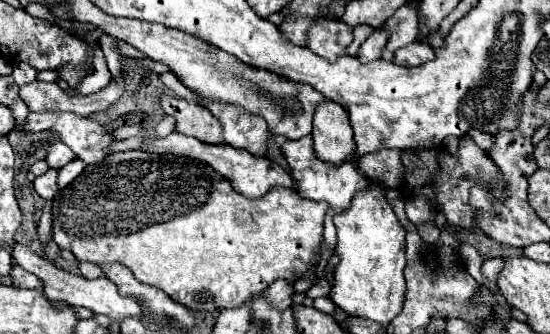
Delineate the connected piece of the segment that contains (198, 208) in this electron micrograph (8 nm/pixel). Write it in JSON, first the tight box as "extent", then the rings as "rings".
{"extent":[53,151,329,311],"rings":[[[125,151],[125,153],[115,153],[107,155],[101,163],[87,165],[85,171],[69,183],[63,193],[57,193],[53,197],[53,239],[59,247],[73,251],[73,255],[79,261],[91,261],[95,265],[101,263],[113,263],[119,261],[125,267],[133,271],[133,275],[147,285],[153,285],[161,291],[165,291],[173,301],[191,307],[191,309],[203,309],[203,311],[215,311],[215,309],[227,309],[227,307],[237,307],[237,303],[243,303],[245,299],[251,299],[253,295],[261,293],[269,283],[277,279],[285,279],[289,283],[295,283],[309,271],[317,271],[317,253],[321,249],[321,233],[323,233],[323,219],[327,213],[329,205],[325,203],[313,203],[307,199],[301,199],[293,189],[275,185],[273,191],[259,199],[249,199],[233,189],[233,185],[213,171],[207,163],[189,159],[189,157],[177,157],[177,155],[149,155],[145,151]]]}

